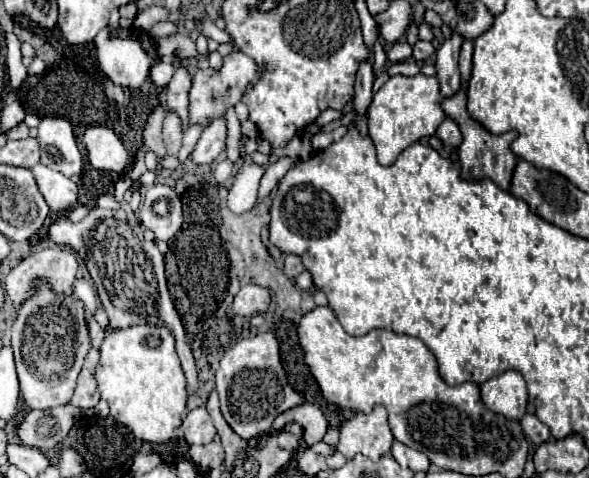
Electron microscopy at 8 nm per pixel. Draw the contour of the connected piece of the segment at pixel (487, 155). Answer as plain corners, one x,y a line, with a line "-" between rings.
461,86
457,90
457,94
449,96
449,98
443,98
441,102
441,108
443,112
453,118
459,128
461,128
461,134
463,134
463,144
459,146
459,160
461,160
461,178
465,180
481,180
481,178
489,178
493,180
497,186
501,186
503,190
509,188
509,182
511,182
511,174
513,174
513,168
517,164
517,156
511,152
511,142
517,138
517,132
511,130
511,132
505,132
501,136
493,136
481,122
473,120
471,114
467,112
467,92
465,92
465,86

